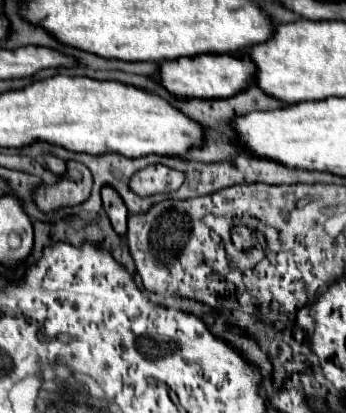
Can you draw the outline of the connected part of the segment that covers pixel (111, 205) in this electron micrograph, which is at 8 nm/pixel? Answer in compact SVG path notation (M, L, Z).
M103 187L101 195L103 195L103 209L105 209L115 233L123 237L127 233L127 217L129 217L127 207L123 205L121 197L117 193L113 193L111 187Z

